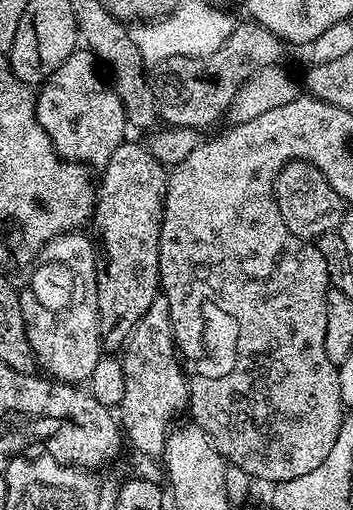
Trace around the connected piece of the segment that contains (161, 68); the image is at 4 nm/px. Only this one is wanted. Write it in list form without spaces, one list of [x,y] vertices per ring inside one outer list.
[[[254,20],[240,21],[235,30],[217,48],[217,52],[204,58],[193,56],[173,56],[164,62],[154,63],[149,81],[159,109],[159,118],[168,126],[185,126],[194,130],[206,131],[206,126],[223,122],[227,109],[233,104],[237,92],[257,72],[266,66],[276,65],[285,49],[284,43],[269,28]]]

